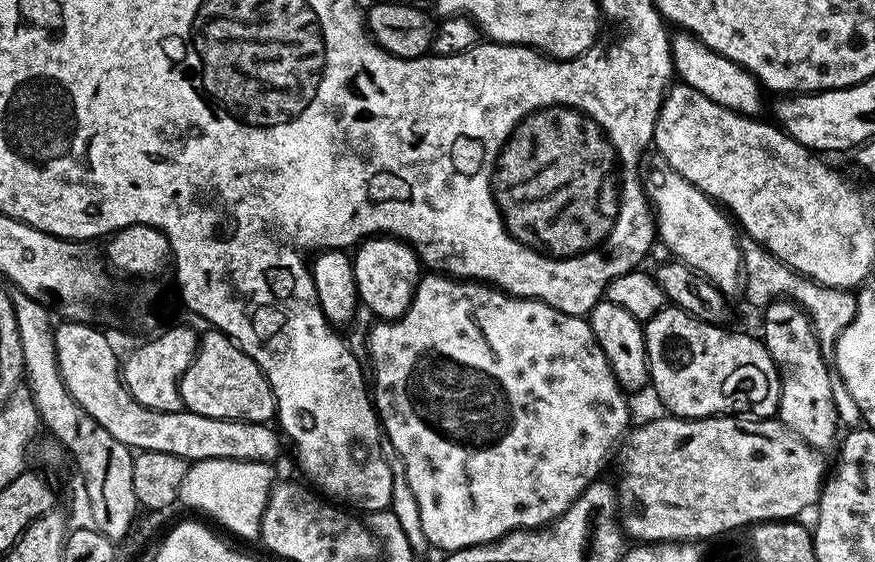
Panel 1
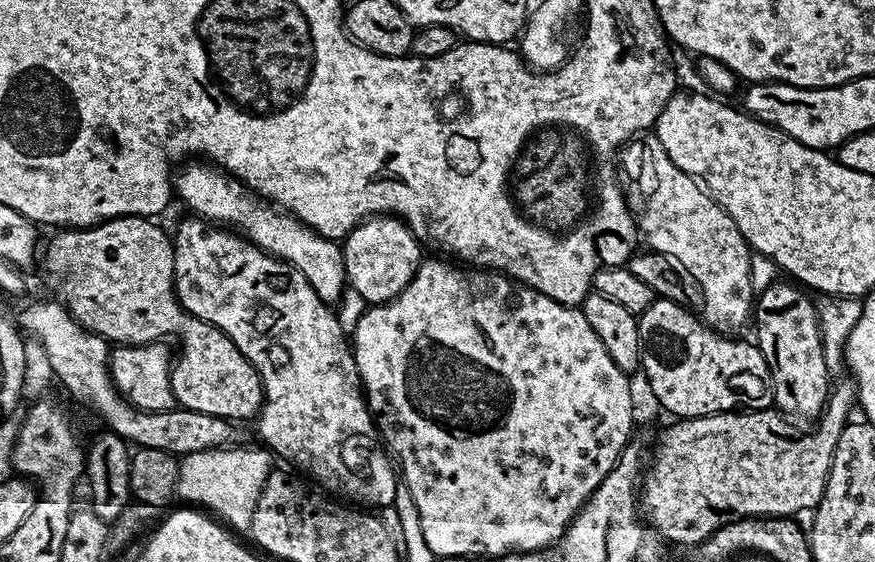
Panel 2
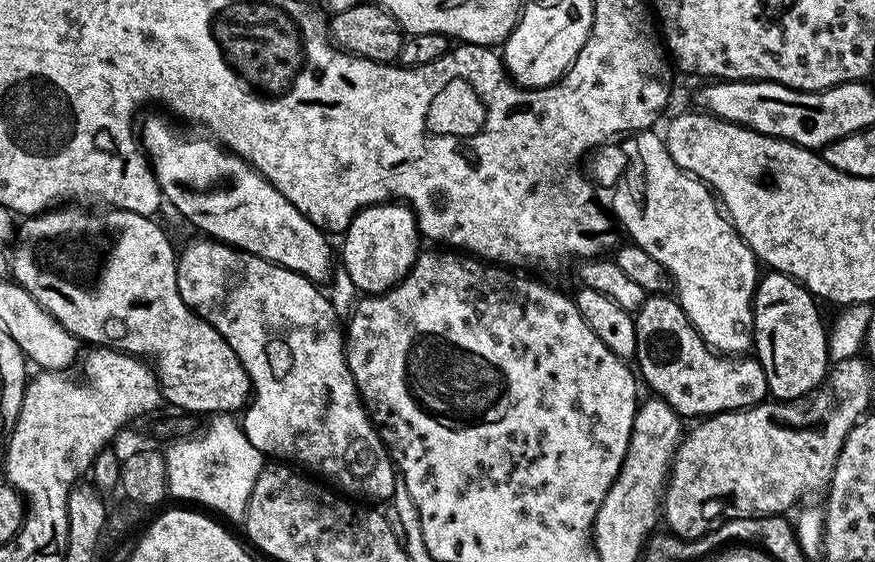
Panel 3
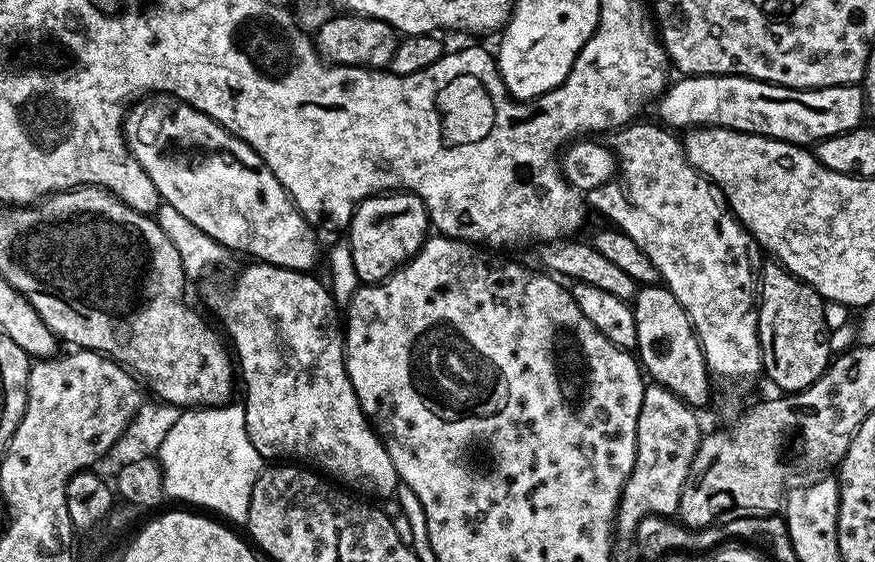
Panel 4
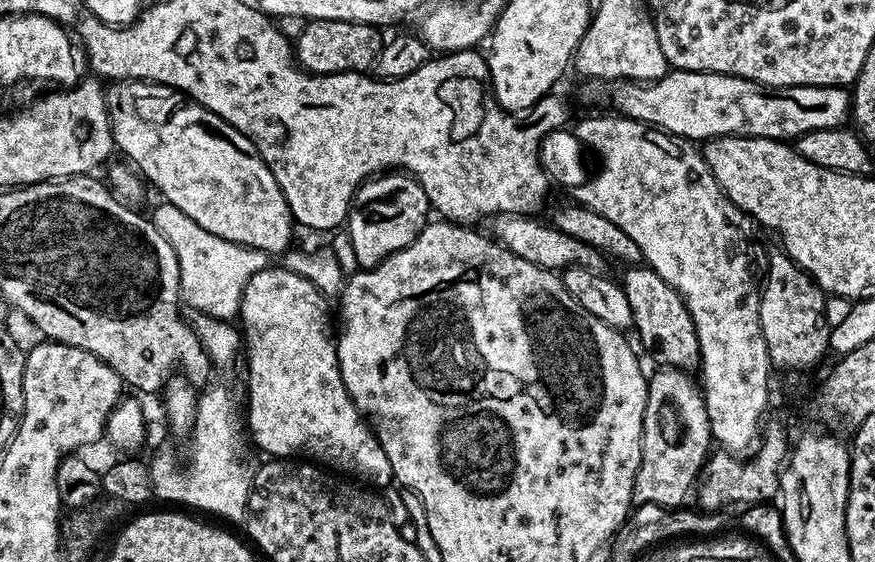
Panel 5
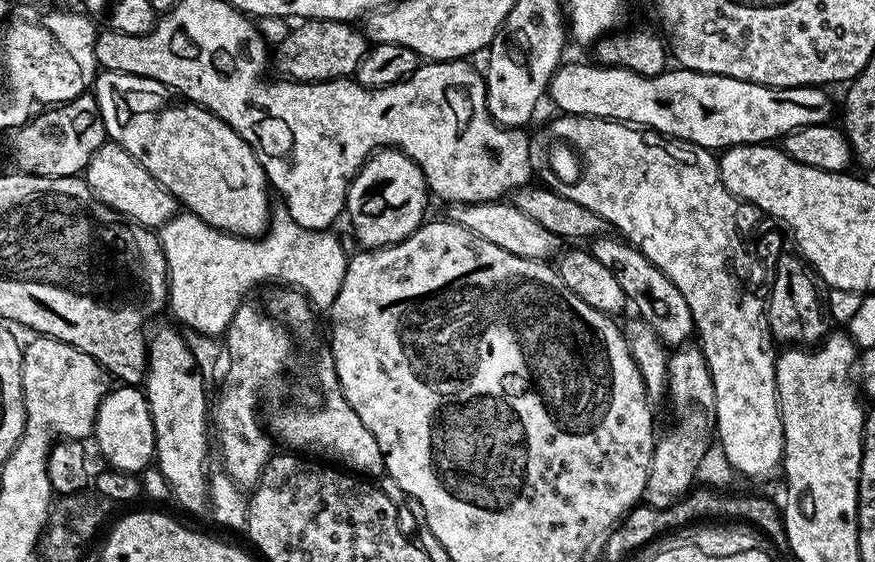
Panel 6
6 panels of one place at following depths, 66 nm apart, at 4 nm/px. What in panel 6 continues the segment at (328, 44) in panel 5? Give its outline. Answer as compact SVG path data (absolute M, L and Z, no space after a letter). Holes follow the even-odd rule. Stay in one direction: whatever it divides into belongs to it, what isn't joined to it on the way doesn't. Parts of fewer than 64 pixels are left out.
M306 20L274 48L274 68L281 77L297 82L323 82L348 78L356 71L369 50L359 27L343 20Z

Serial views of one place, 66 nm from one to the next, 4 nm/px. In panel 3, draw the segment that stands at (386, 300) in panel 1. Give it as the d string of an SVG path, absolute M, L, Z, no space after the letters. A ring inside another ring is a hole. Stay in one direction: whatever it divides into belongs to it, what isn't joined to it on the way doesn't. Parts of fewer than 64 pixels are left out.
M385 202L363 208L352 217L342 240L344 272L360 294L389 292L408 275L422 251L422 237L420 229L416 227L416 215L404 202Z

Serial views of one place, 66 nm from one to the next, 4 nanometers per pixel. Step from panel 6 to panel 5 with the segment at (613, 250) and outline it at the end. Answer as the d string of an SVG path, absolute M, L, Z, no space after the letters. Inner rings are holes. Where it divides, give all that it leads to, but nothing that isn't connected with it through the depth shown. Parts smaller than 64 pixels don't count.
M632 266L622 279L626 302L632 307L634 332L640 335L640 344L657 360L657 365L681 370L695 369L700 363L700 347L696 331L688 318L688 307L683 298L647 266Z

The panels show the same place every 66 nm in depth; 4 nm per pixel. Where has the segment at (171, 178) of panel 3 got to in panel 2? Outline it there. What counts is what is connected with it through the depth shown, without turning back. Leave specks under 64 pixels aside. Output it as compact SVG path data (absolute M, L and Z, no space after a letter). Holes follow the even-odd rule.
M192 162L189 164L192 165L189 168L181 167L174 176L175 195L178 200L180 196L181 202L192 211L189 213L195 214L213 225L227 226L239 235L251 240L256 247L264 252L269 252L271 256L276 256L279 260L285 260L290 266L294 266L294 270L298 270L302 274L302 278L306 278L306 282L310 282L314 294L318 294L318 298L322 298L324 304L336 306L336 303L340 300L340 295L346 292L348 282L344 269L344 249L337 241L327 240L324 236L316 233L313 228L309 228L307 224L296 219L295 216L273 206L271 203L261 202L256 193L249 190L245 184L241 184L239 180L229 176L227 172L211 163Z

